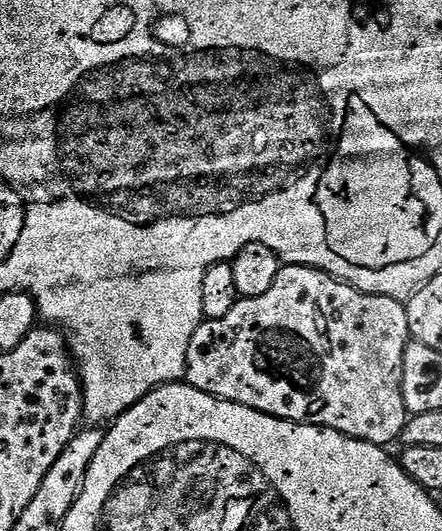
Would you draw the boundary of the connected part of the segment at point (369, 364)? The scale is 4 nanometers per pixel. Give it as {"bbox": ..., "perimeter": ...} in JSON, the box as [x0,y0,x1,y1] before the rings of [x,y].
{"bbox":[186,265,410,448],"perimeter":[[[285,265],[281,269],[278,280],[274,280],[274,288],[270,288],[270,292],[264,293],[262,296],[254,296],[253,298],[240,298],[234,304],[234,308],[230,308],[230,312],[226,312],[226,316],[221,318],[210,318],[200,323],[200,327],[194,332],[194,336],[190,340],[190,352],[188,353],[188,372],[186,375],[187,385],[198,388],[202,392],[206,392],[210,396],[215,398],[221,398],[227,402],[233,402],[234,404],[242,404],[246,408],[254,408],[258,412],[263,414],[269,414],[275,418],[281,418],[287,422],[303,422],[306,426],[321,426],[327,430],[337,430],[340,434],[345,434],[351,438],[357,438],[363,442],[369,442],[375,446],[383,446],[385,448],[391,447],[391,442],[394,443],[399,439],[402,431],[404,431],[404,425],[409,420],[409,412],[404,403],[404,397],[402,396],[402,366],[404,364],[404,353],[408,347],[410,341],[410,335],[408,332],[408,308],[407,305],[401,299],[391,298],[385,294],[367,294],[356,287],[349,284],[349,282],[341,282],[338,278],[333,278],[331,274],[324,273],[323,270],[315,270],[312,266],[289,266]]]}

